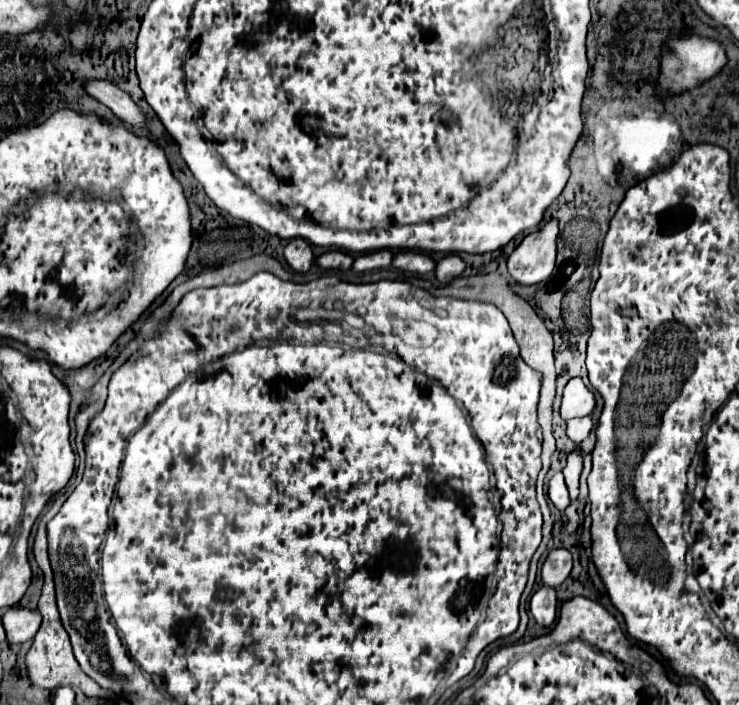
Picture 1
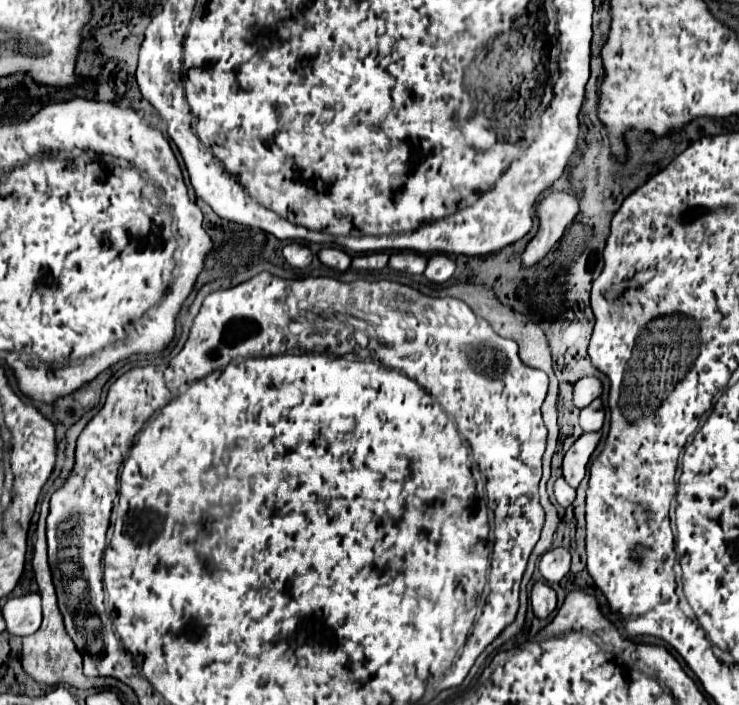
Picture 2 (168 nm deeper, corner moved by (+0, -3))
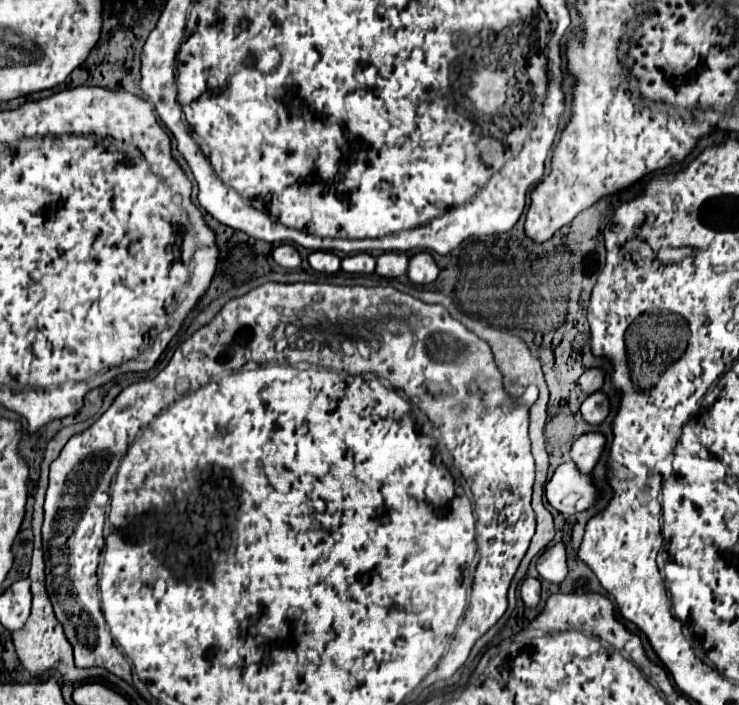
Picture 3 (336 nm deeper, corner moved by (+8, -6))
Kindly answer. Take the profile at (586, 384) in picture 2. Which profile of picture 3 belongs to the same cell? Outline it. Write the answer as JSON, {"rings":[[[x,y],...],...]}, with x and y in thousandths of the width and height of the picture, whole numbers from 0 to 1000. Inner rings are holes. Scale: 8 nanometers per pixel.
{"rings":[[[806,522],[793,525],[793,528],[785,533],[782,545],[785,545],[785,550],[788,550],[790,559],[809,556],[809,553],[815,550],[815,545],[817,545],[817,530],[815,530],[812,525],[806,525]]]}

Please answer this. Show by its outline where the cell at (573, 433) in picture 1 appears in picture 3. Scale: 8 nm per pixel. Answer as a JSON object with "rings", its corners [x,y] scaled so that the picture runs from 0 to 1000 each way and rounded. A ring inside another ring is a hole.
{"rings":[[[804,556],[798,559],[788,576],[785,576],[785,584],[788,584],[788,593],[793,601],[801,601],[801,604],[809,604],[820,590],[823,590],[823,567],[815,556]]]}

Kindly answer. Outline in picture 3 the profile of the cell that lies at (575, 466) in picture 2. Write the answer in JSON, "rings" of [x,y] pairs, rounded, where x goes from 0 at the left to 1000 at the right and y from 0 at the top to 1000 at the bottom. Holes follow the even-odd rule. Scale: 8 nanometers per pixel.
{"rings":[[[793,613],[788,616],[771,635],[771,652],[782,661],[785,670],[798,672],[804,658],[809,655],[815,635],[817,635],[817,618],[809,613]]]}

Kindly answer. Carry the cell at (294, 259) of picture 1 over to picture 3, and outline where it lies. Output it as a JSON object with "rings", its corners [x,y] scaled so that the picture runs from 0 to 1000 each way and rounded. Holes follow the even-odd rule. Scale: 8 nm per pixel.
{"rings":[[[382,346],[368,357],[373,374],[379,374],[382,380],[403,380],[406,377],[406,360],[401,357],[398,349],[392,346]]]}

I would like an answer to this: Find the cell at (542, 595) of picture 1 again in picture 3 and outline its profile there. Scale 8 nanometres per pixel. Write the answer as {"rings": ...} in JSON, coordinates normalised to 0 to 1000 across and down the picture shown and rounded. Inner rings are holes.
{"rings":[[[712,820],[704,831],[704,847],[714,862],[725,862],[731,854],[731,826],[725,820]]]}

